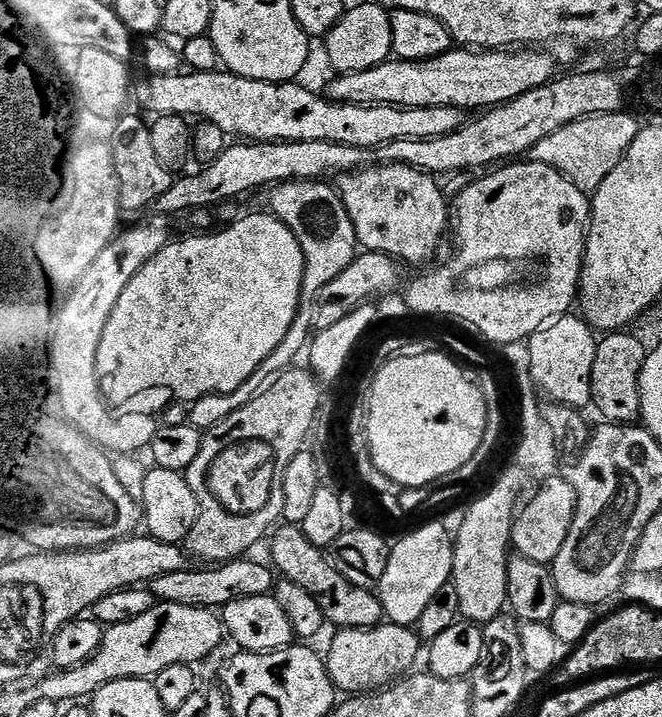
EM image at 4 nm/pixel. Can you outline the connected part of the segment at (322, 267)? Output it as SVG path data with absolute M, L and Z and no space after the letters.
M293 180L285 182L275 189L272 196L271 215L288 225L304 248L306 269L304 282L307 291L319 293L331 280L340 274L358 255L356 227L348 213L344 201L334 198L334 188L328 182L315 180Z

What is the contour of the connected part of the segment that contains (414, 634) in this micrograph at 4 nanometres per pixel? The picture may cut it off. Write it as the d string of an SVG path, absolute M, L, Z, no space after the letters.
M391 622L373 628L339 629L335 634L326 656L328 672L337 689L350 696L371 695L395 685L415 669L424 648L420 634L413 627Z

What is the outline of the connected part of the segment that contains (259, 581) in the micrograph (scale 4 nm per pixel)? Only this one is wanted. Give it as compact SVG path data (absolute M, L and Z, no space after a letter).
M252 559L231 560L219 566L200 566L204 568L186 566L174 574L159 576L154 582L157 601L220 610L224 605L235 600L269 595L278 584L277 573L267 563L266 565L259 564L258 561Z

